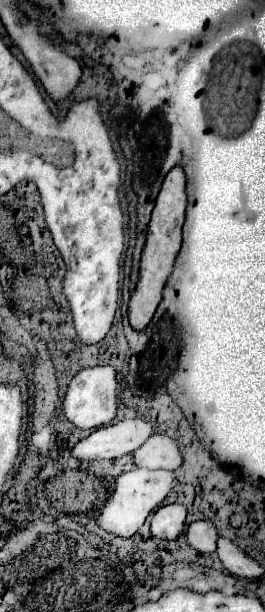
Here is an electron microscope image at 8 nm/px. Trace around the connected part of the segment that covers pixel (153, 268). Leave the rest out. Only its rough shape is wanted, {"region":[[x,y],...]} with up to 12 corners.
{"region":[[185,173],[157,197],[141,253],[129,323],[143,331],[181,247]]}

